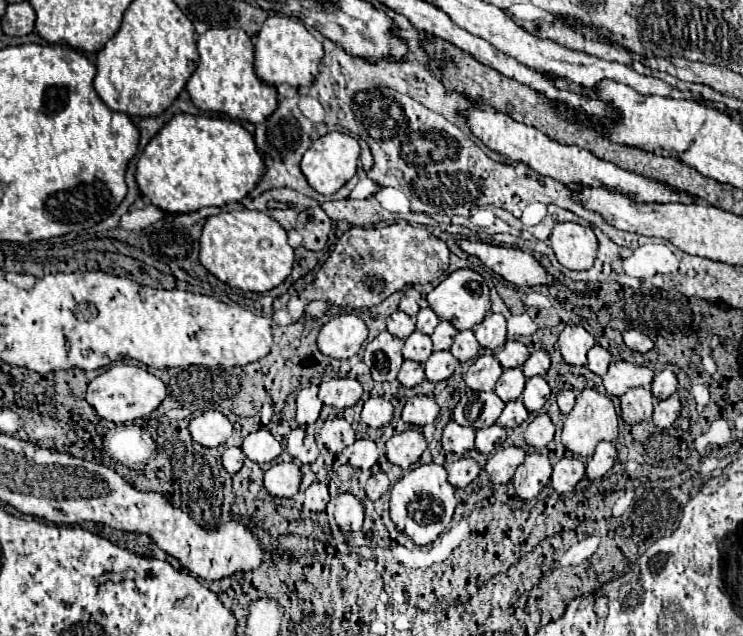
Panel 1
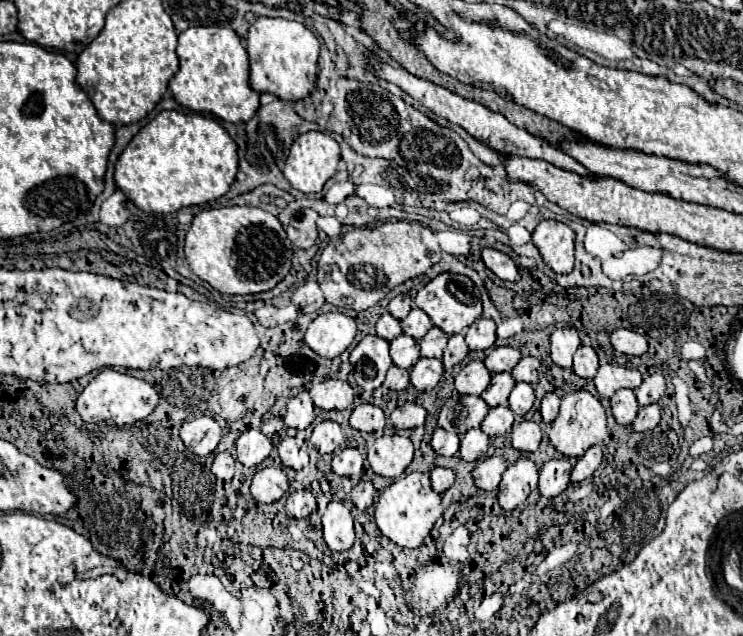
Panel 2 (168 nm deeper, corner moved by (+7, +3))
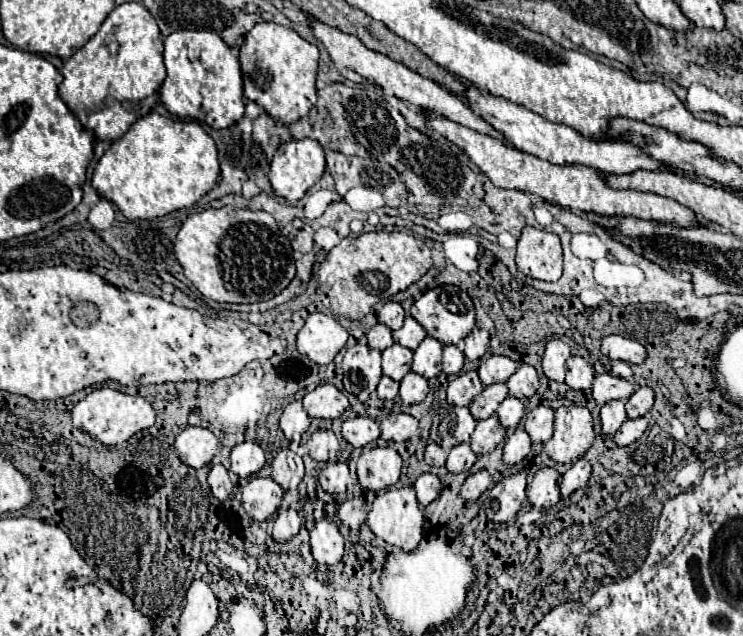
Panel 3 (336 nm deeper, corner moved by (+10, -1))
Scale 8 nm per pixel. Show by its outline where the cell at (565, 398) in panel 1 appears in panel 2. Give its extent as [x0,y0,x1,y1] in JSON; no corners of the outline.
[540,394,560,424]

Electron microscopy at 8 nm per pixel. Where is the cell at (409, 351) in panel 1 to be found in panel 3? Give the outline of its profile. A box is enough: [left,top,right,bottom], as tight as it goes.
[383,344,413,380]

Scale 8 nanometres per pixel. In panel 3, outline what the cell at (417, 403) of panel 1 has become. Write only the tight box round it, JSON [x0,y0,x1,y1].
[381,414,419,440]

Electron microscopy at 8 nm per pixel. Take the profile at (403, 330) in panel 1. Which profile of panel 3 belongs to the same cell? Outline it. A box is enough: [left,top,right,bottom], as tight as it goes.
[367,324,393,350]

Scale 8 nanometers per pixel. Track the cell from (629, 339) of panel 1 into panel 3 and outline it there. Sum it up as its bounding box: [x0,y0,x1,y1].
[601,334,647,364]

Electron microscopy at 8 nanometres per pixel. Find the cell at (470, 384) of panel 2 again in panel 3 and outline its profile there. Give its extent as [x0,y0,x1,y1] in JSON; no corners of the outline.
[447,370,483,406]

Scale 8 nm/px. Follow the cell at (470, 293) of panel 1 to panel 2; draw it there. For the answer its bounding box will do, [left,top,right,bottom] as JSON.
[414,274,482,336]

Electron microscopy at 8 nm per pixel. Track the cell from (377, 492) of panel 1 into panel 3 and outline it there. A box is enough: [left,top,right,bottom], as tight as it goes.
[337,498,367,528]

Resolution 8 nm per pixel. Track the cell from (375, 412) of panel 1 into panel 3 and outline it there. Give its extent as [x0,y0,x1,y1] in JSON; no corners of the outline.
[341,416,381,446]

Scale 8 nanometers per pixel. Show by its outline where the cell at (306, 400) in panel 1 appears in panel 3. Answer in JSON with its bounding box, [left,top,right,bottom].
[281,402,311,450]

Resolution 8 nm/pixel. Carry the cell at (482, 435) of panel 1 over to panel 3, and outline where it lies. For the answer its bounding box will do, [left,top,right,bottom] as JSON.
[445,442,477,472]

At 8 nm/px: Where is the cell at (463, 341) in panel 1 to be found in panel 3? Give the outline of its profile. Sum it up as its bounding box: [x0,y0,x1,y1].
[443,344,465,374]

